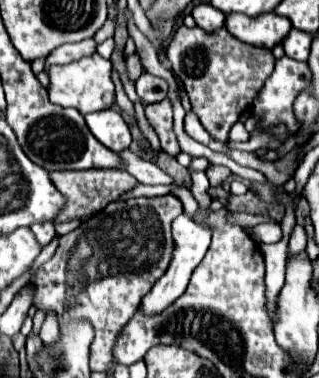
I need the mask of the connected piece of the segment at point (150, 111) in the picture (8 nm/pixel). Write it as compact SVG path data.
M169 98L157 102L157 104L147 104L145 106L145 116L151 122L151 126L155 128L159 140L161 140L161 148L171 154L177 156L179 154L179 144L173 132L173 110L171 110L171 102Z

